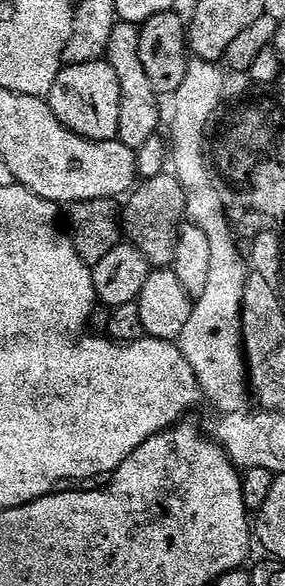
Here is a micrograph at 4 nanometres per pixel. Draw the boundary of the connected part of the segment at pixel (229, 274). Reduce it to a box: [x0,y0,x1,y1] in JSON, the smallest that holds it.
[169,59,249,413]

